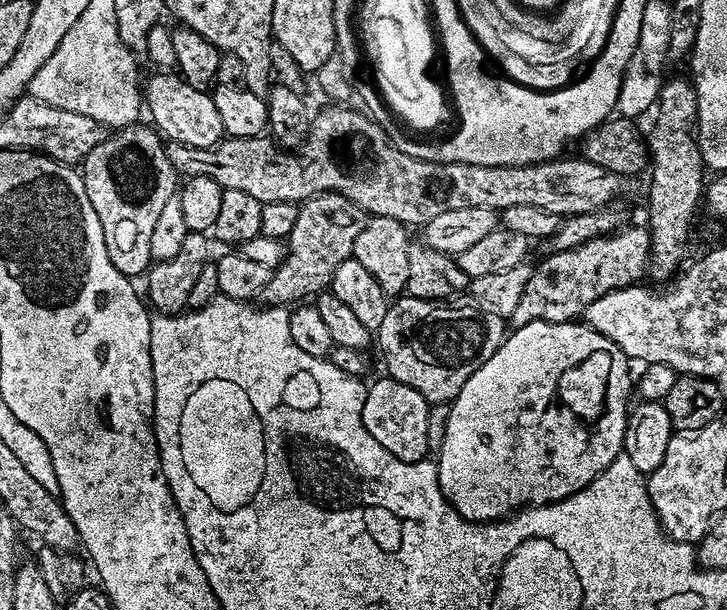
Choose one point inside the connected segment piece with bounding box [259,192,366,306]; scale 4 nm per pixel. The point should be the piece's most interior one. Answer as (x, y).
(323, 236)

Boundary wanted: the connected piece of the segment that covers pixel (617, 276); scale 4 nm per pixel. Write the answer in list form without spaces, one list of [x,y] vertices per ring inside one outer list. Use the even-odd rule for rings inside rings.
[[[621,227],[607,236],[599,236],[570,250],[553,251],[540,265],[535,265],[530,282],[518,298],[518,306],[510,317],[513,329],[525,328],[530,322],[544,320],[547,324],[567,324],[581,317],[590,302],[619,288],[631,288],[648,267],[651,235],[647,227]]]

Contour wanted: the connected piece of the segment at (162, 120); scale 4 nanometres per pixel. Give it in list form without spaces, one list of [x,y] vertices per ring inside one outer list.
[[[160,70],[156,74],[142,88],[142,100],[147,115],[148,112],[152,115],[151,123],[156,131],[173,144],[185,144],[191,148],[215,148],[225,135],[225,130],[222,120],[218,118],[218,110],[214,110],[211,95],[194,90],[194,86],[187,84],[179,74],[168,70]]]

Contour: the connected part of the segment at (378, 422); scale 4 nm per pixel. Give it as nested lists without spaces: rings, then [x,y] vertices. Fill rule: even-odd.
[[[391,378],[376,380],[367,385],[362,406],[362,422],[364,428],[394,458],[407,464],[418,464],[429,455],[428,439],[426,438],[426,418],[429,402],[410,386]]]

